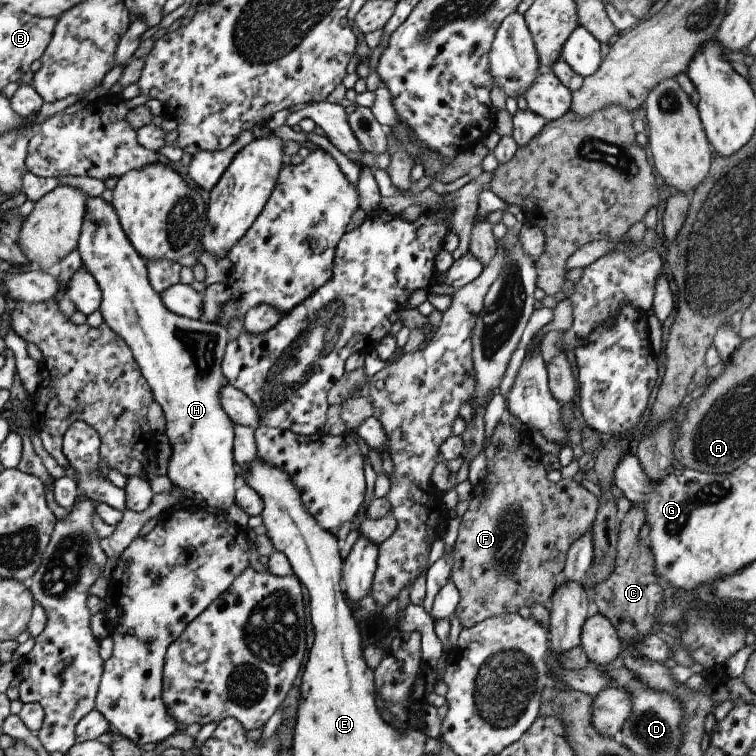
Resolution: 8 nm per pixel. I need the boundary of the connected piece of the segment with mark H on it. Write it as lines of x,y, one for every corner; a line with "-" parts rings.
89,197
85,211
76,250
83,268
91,274
99,288
101,303
98,310
103,323
125,342
154,402
162,409
163,434
171,447
165,476
173,487
200,494
209,509
224,510
233,503
234,493
240,485
232,450
235,424
227,417
219,401
225,385
220,365
228,342
226,328
215,323
203,323
199,319
179,317
167,311
160,295
153,292
149,285
145,260
138,256
128,242
110,204
100,197

